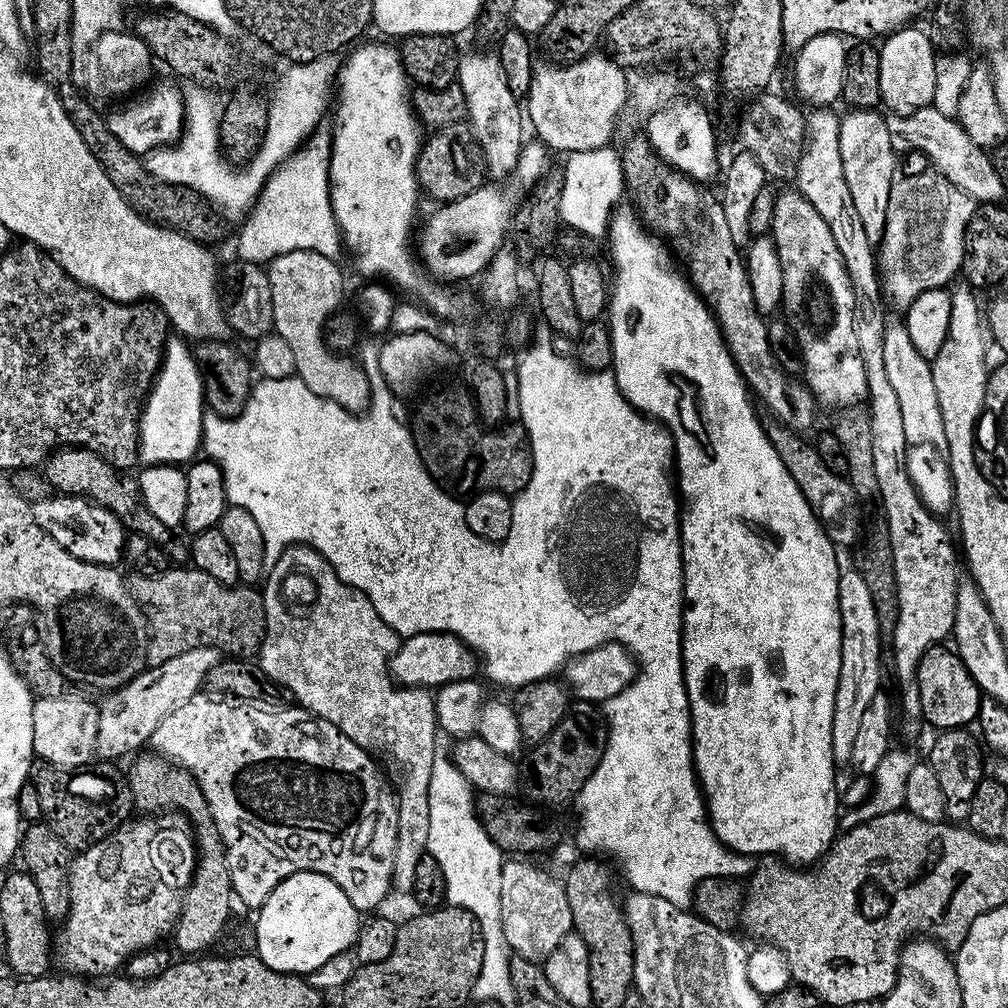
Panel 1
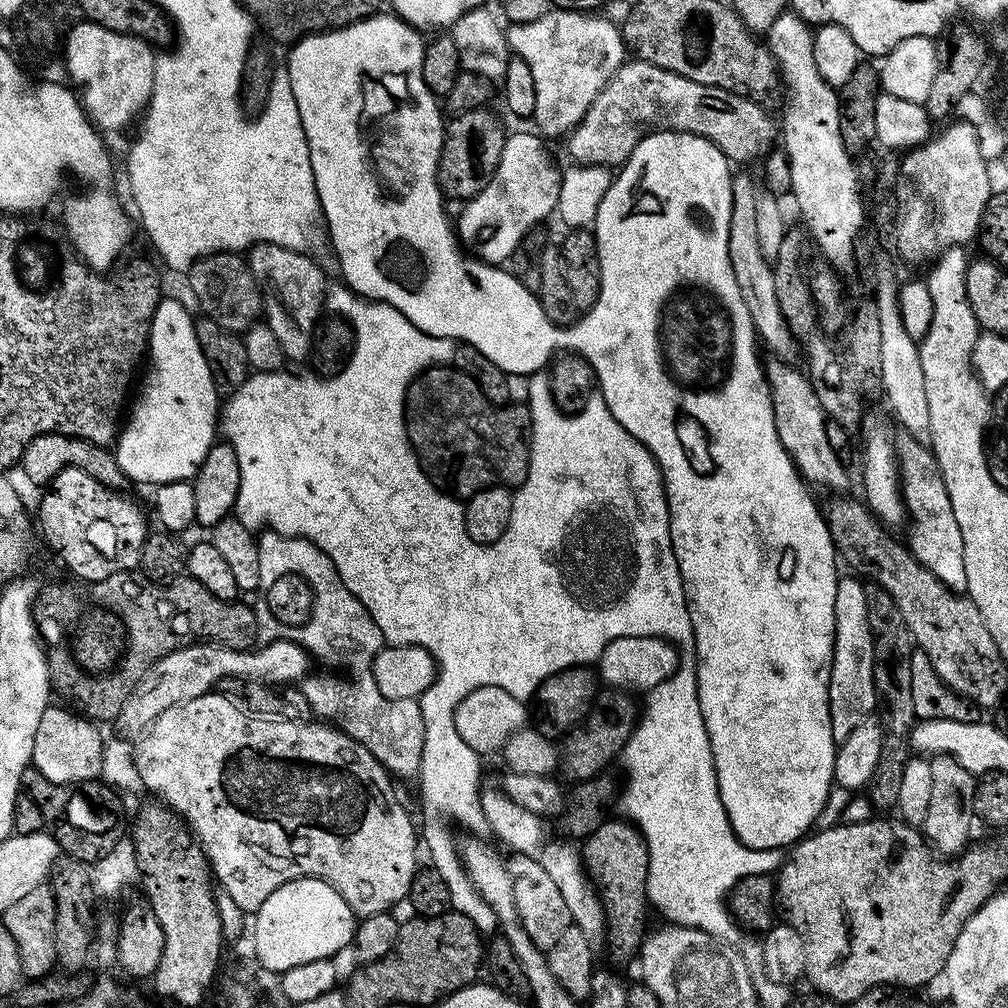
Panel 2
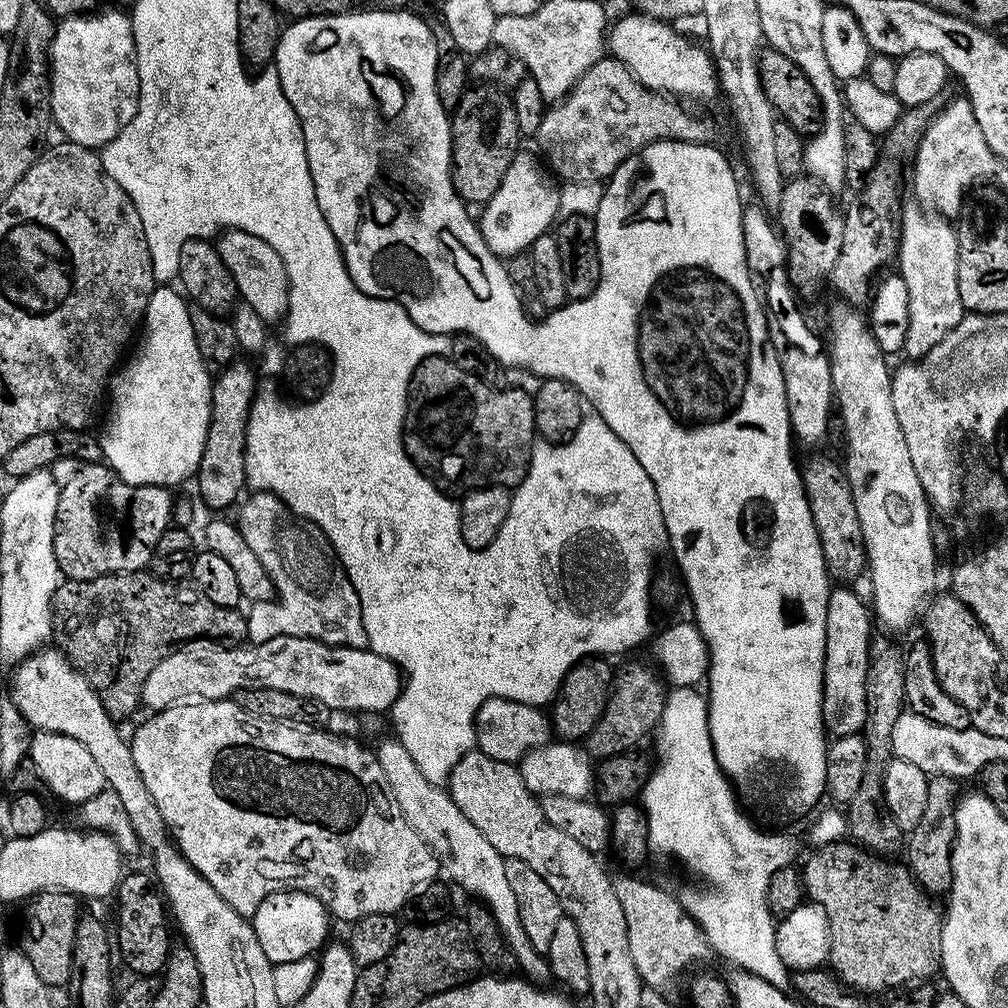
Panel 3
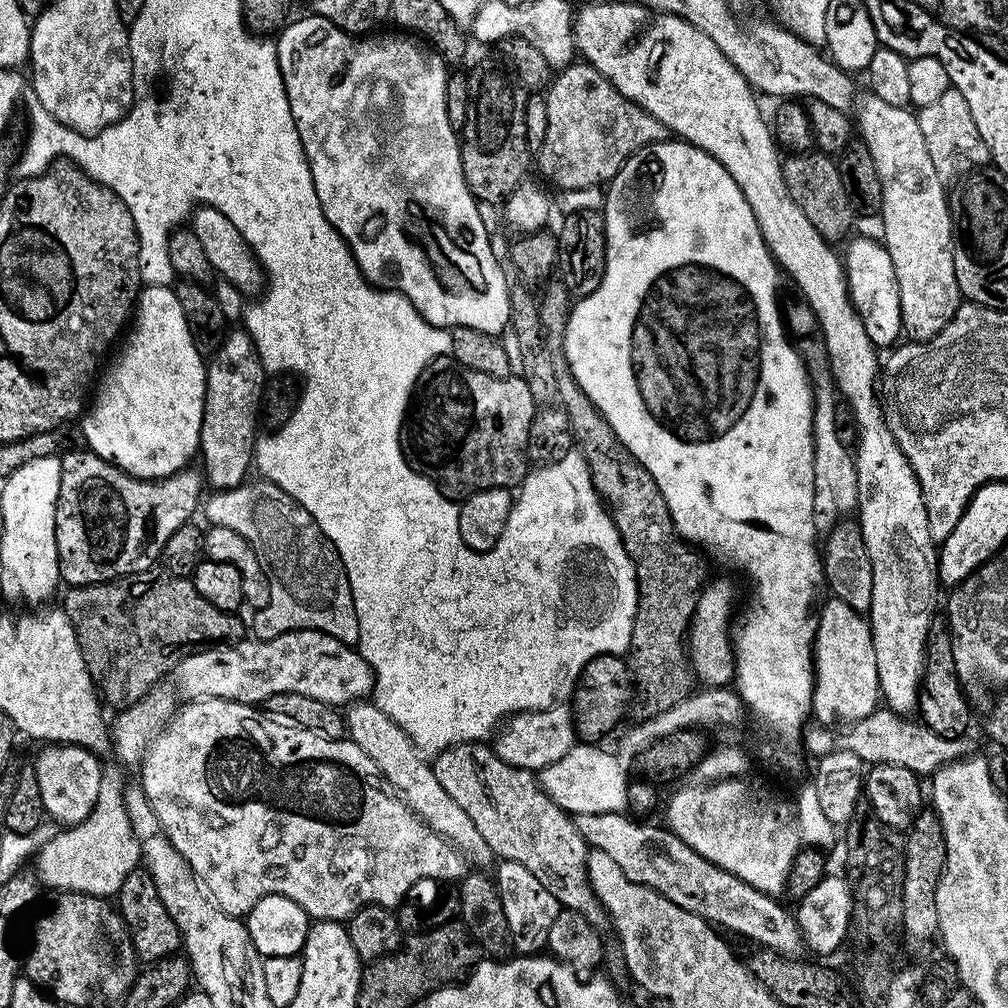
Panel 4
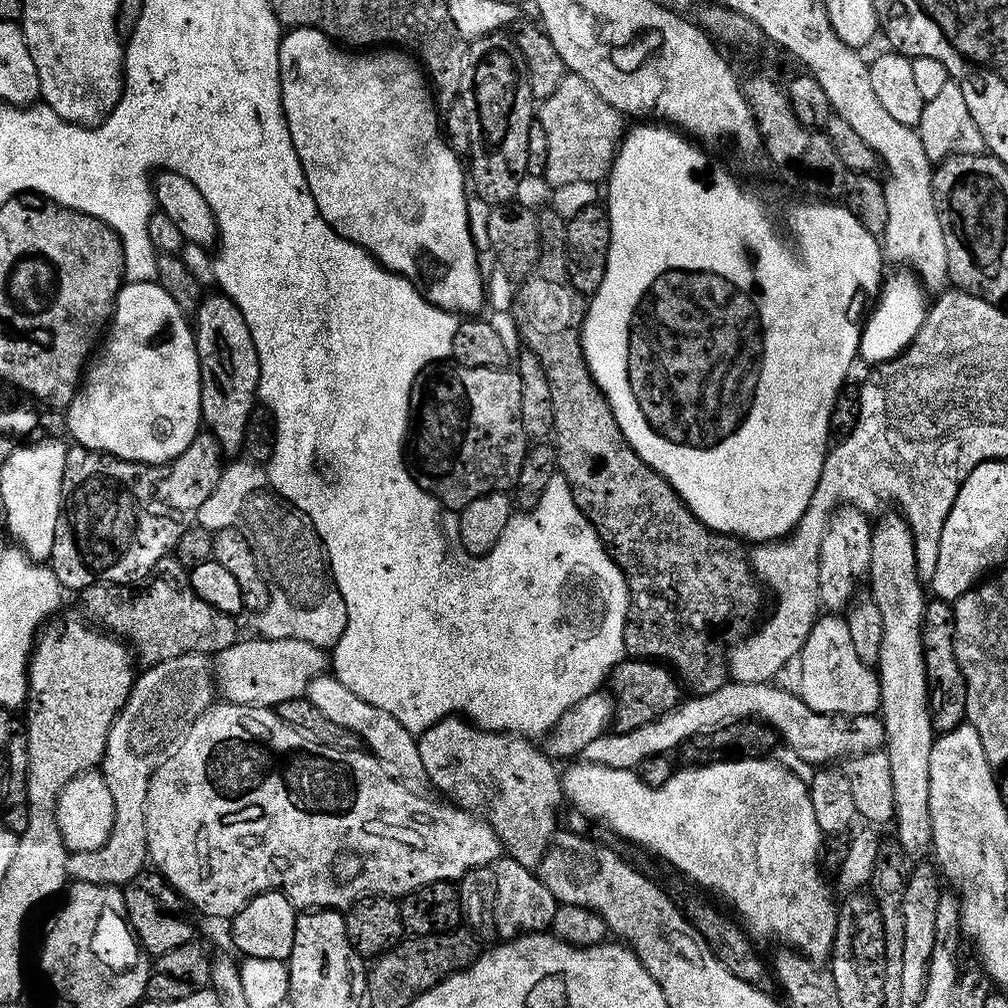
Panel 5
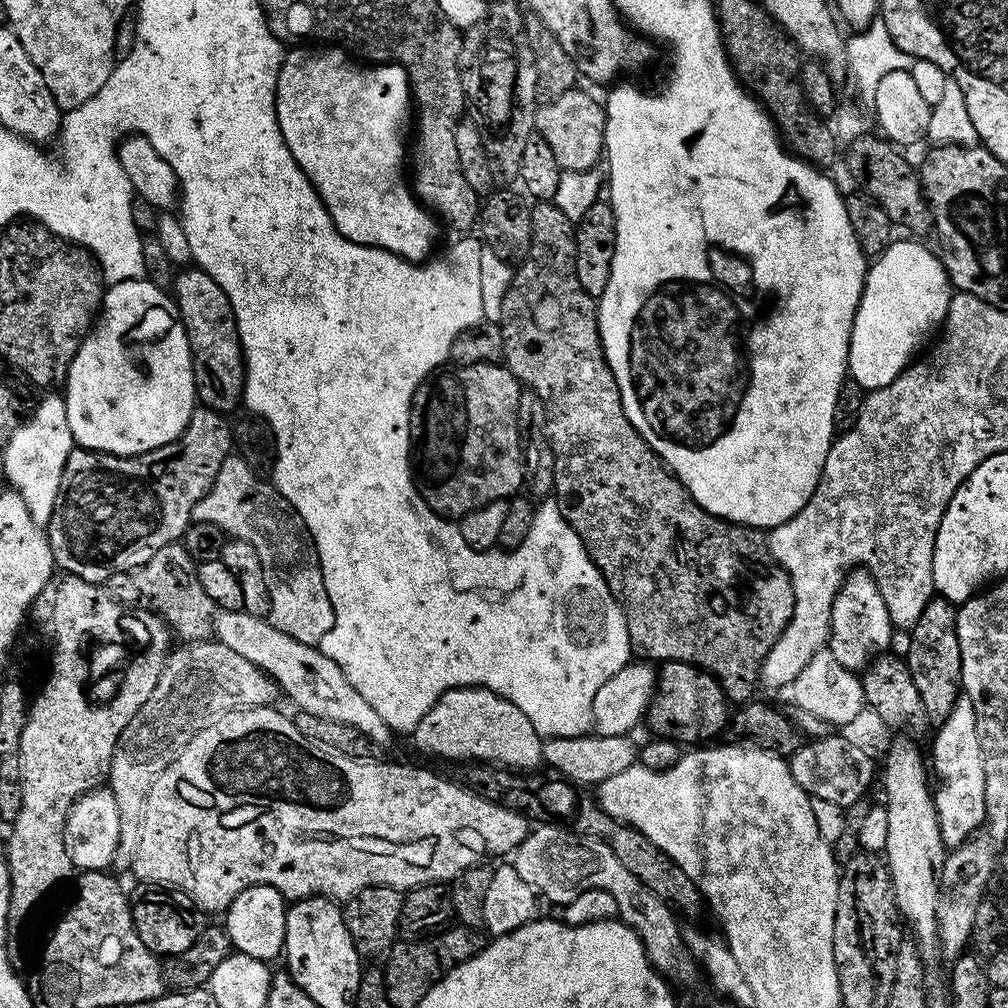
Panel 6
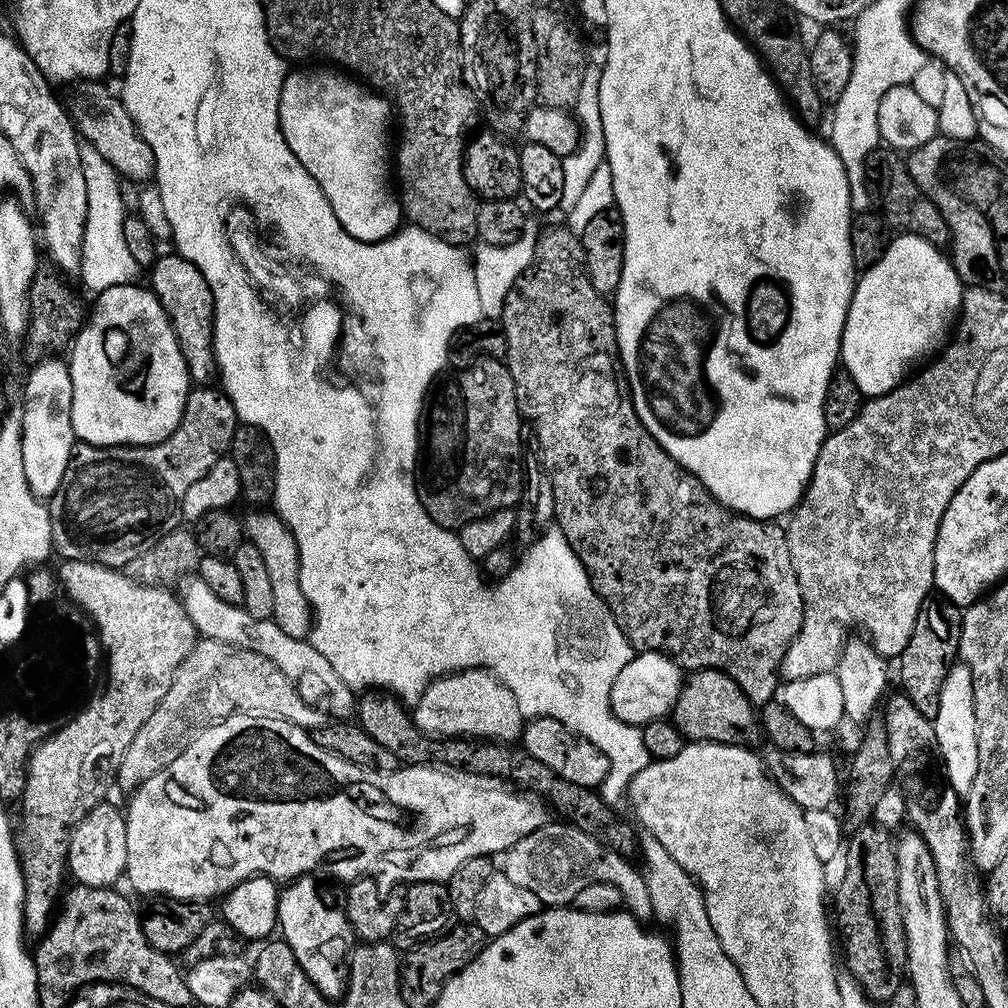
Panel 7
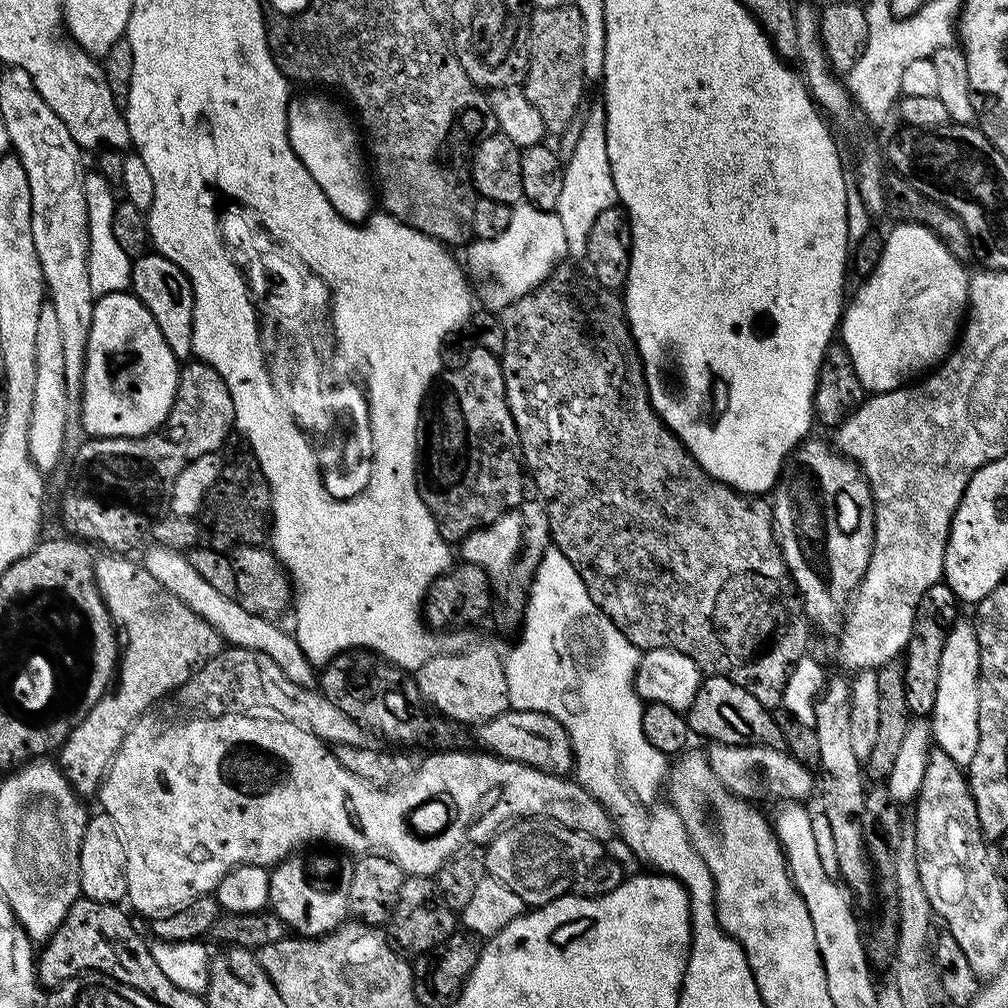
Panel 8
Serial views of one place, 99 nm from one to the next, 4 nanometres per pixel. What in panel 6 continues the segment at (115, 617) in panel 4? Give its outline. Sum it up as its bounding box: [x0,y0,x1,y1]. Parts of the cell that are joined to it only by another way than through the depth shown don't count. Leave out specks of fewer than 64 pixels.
[110,543,218,641]

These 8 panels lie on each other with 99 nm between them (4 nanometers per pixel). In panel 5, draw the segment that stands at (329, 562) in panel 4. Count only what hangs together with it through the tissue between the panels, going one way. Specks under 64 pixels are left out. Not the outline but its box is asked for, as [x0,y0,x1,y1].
[196,458,346,650]

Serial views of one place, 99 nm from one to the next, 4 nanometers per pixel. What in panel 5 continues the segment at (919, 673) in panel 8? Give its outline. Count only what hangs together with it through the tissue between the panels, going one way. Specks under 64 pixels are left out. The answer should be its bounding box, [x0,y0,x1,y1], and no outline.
[922,598,966,734]

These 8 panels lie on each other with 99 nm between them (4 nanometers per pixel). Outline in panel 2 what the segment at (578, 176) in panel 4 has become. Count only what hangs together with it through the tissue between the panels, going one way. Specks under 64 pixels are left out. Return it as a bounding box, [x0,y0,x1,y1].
[567,59,778,166]

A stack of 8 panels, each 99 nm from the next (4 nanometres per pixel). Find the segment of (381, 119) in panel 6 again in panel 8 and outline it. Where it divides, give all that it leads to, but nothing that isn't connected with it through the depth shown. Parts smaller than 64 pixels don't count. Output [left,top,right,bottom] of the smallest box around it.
[288,95,374,222]

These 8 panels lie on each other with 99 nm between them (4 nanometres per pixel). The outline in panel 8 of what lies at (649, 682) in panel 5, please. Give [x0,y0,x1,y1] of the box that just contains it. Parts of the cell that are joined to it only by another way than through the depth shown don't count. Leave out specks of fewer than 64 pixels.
[687,674,784,748]

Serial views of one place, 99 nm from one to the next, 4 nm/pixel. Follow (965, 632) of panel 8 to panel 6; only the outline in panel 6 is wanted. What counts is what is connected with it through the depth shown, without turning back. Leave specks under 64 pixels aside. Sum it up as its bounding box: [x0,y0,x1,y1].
[930,694,986,849]

